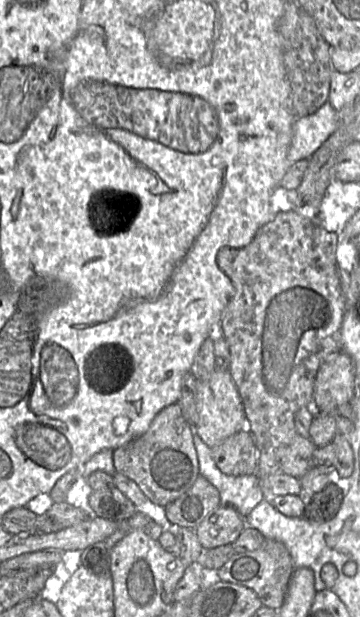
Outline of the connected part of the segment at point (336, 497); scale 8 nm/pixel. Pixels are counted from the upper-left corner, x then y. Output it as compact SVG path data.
M329 482L321 491L312 495L304 495L304 516L311 522L326 522L338 513L344 495L343 490L335 482Z

